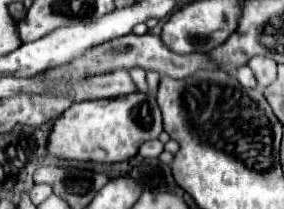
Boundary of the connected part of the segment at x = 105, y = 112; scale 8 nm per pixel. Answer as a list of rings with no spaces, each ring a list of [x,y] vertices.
[[[130,93],[114,99],[82,101],[68,107],[56,121],[50,133],[50,153],[80,161],[118,163],[134,157],[142,143],[158,139],[162,133],[162,117],[154,95]]]

